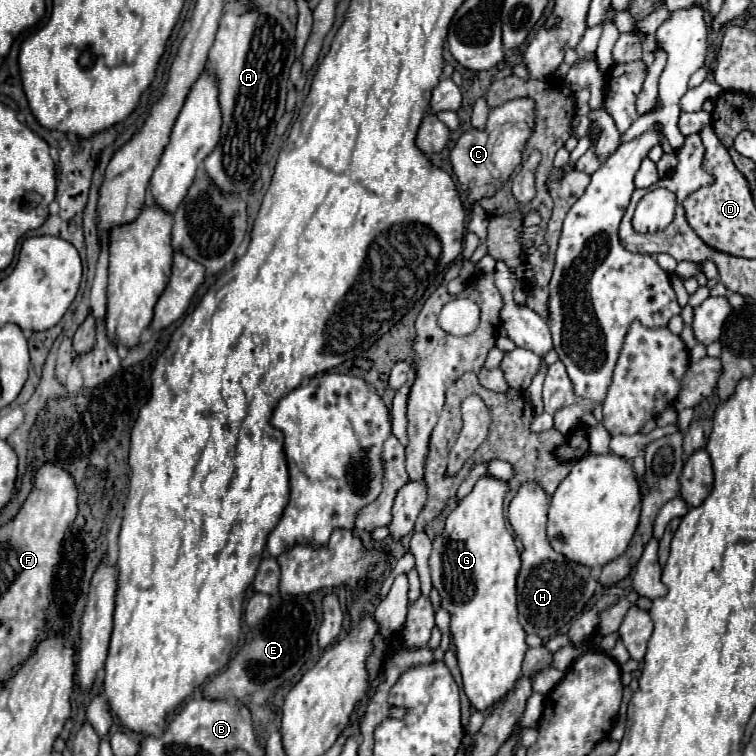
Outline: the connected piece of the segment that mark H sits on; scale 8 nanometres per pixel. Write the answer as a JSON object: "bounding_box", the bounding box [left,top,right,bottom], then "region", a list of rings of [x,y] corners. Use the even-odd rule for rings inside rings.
{"bounding_box":[509,484,599,640],"region":[[[523,484],[509,504],[509,522],[525,546],[517,578],[519,622],[527,634],[537,634],[543,640],[553,638],[557,632],[561,632],[563,626],[569,626],[571,620],[575,620],[585,610],[589,598],[595,594],[599,584],[591,576],[591,570],[587,566],[567,560],[563,554],[551,548],[545,534],[547,508],[549,496],[537,484]],[[569,574],[573,574],[573,578]]]}

